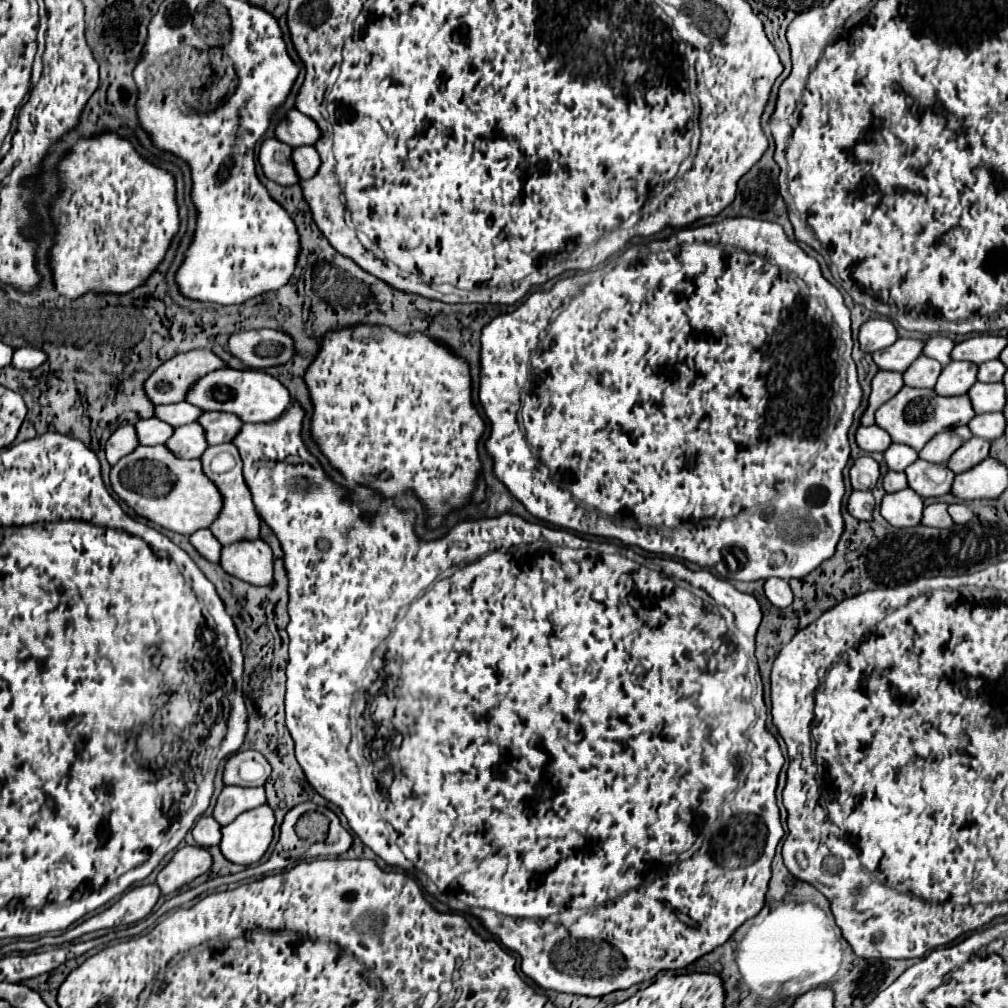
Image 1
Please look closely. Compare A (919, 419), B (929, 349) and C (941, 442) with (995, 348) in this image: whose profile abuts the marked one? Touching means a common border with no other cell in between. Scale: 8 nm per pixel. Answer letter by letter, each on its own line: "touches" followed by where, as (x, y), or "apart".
A: apart
B: touches (949, 352)
C: apart

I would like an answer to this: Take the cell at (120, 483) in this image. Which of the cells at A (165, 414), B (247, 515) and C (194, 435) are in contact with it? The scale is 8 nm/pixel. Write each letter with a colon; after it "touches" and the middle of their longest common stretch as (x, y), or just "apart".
A: apart
B: touches (216, 489)
C: touches (177, 455)

